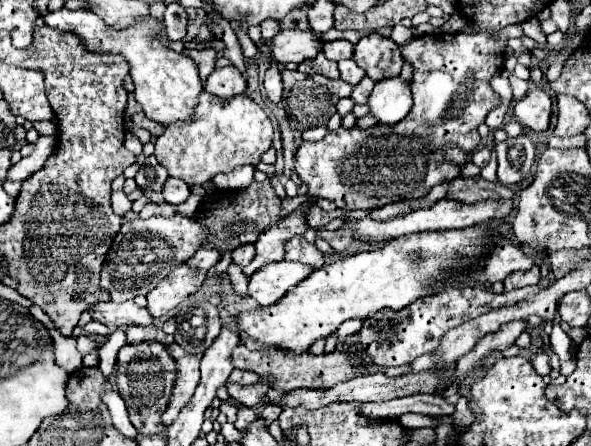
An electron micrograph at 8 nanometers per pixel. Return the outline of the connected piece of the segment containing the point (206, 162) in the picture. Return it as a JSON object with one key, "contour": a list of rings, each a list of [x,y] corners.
{"contour":[[[201,92],[195,108],[195,120],[187,124],[169,126],[155,142],[155,156],[161,166],[173,178],[181,178],[187,184],[205,184],[219,172],[231,172],[237,166],[257,166],[261,156],[271,148],[273,124],[265,110],[255,104],[247,94],[219,100],[207,92]]]}

